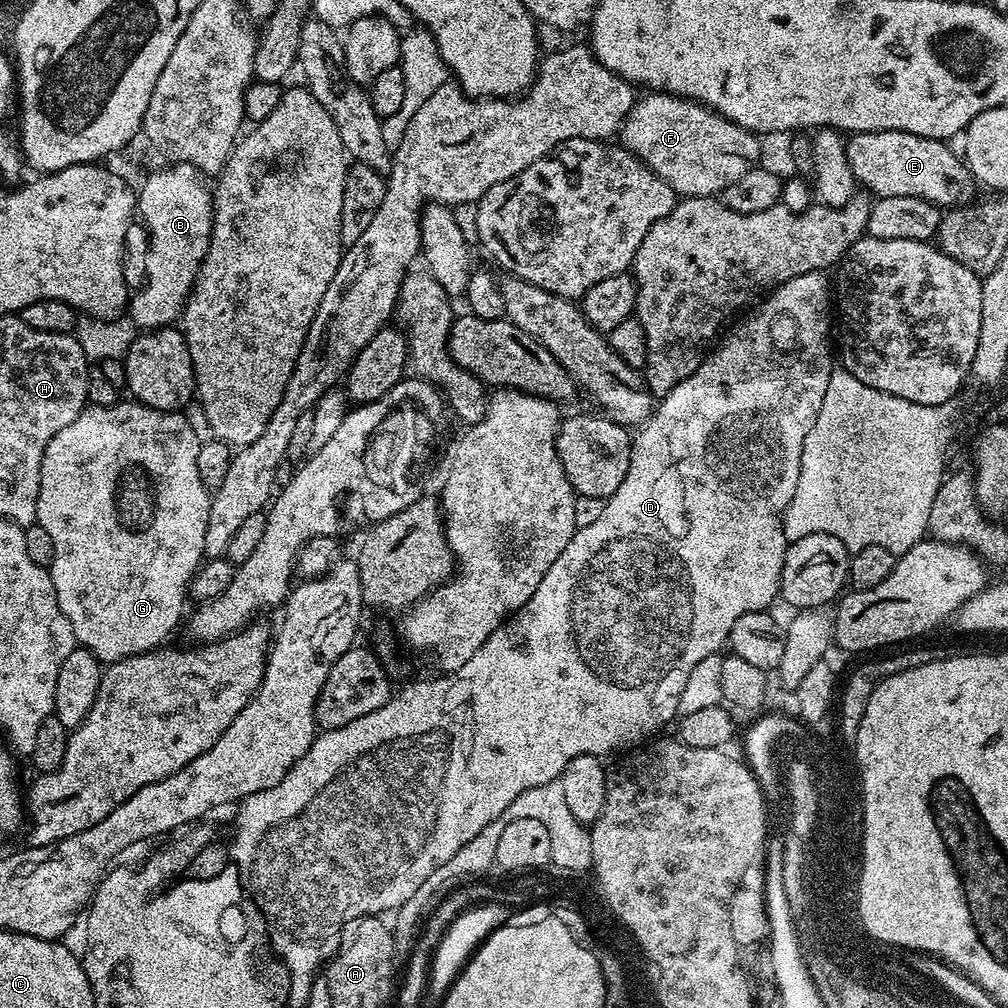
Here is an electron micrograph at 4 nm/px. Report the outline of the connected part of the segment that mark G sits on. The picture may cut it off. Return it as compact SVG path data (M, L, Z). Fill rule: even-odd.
M117 402L98 408L95 406L85 407L84 411L78 414L78 418L74 418L74 422L70 422L70 426L65 426L63 430L58 430L58 434L54 434L54 438L50 438L50 442L44 451L42 458L42 466L40 467L40 485L38 486L38 510L36 511L36 523L40 524L43 529L50 534L51 541L54 542L54 558L50 571L52 581L54 582L54 594L58 598L58 606L62 610L62 614L66 614L66 619L70 621L70 630L74 630L74 638L77 645L86 650L90 650L101 662L111 662L113 660L121 660L127 656L141 656L143 652L151 652L153 648L161 647L165 643L164 640L176 628L176 623L185 615L184 612L184 596L186 600L187 592L190 588L192 575L196 573L196 569L201 567L202 561L205 559L204 543L206 542L206 526L210 522L210 506L212 505L212 497L210 490L205 486L200 478L198 478L198 450L200 449L200 441L195 437L194 431L190 428L190 422L187 421L183 411L163 412L162 410L154 410L150 406L139 402Z

